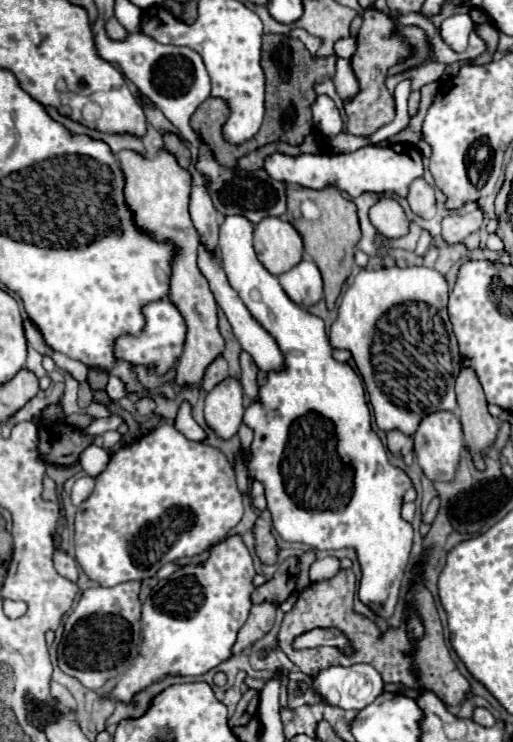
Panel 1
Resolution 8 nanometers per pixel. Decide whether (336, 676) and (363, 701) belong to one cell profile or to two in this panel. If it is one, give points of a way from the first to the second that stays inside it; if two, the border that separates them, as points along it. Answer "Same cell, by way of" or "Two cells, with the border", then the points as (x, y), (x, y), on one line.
Same cell, by way of (348, 701), (362, 702)

